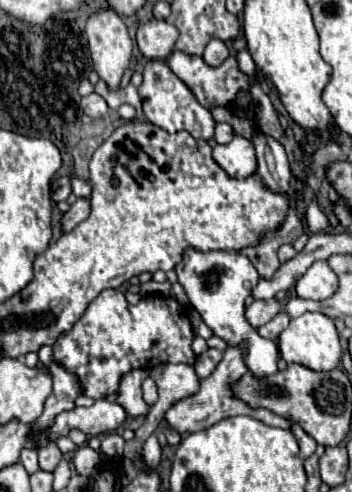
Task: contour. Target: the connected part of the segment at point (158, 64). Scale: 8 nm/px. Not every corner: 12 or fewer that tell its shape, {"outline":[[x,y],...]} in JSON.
{"outline":[[163,60],[147,62],[143,114],[209,140],[215,120]]}

